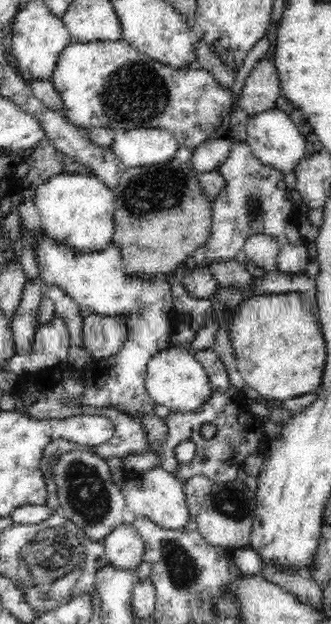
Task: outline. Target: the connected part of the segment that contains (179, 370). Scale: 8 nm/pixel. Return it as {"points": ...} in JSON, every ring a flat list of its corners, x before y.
{"points":[[172,346,159,351,147,363,145,387,155,403,163,405,172,412,192,414,204,406,212,395,211,382,205,367,189,352,186,347]]}

